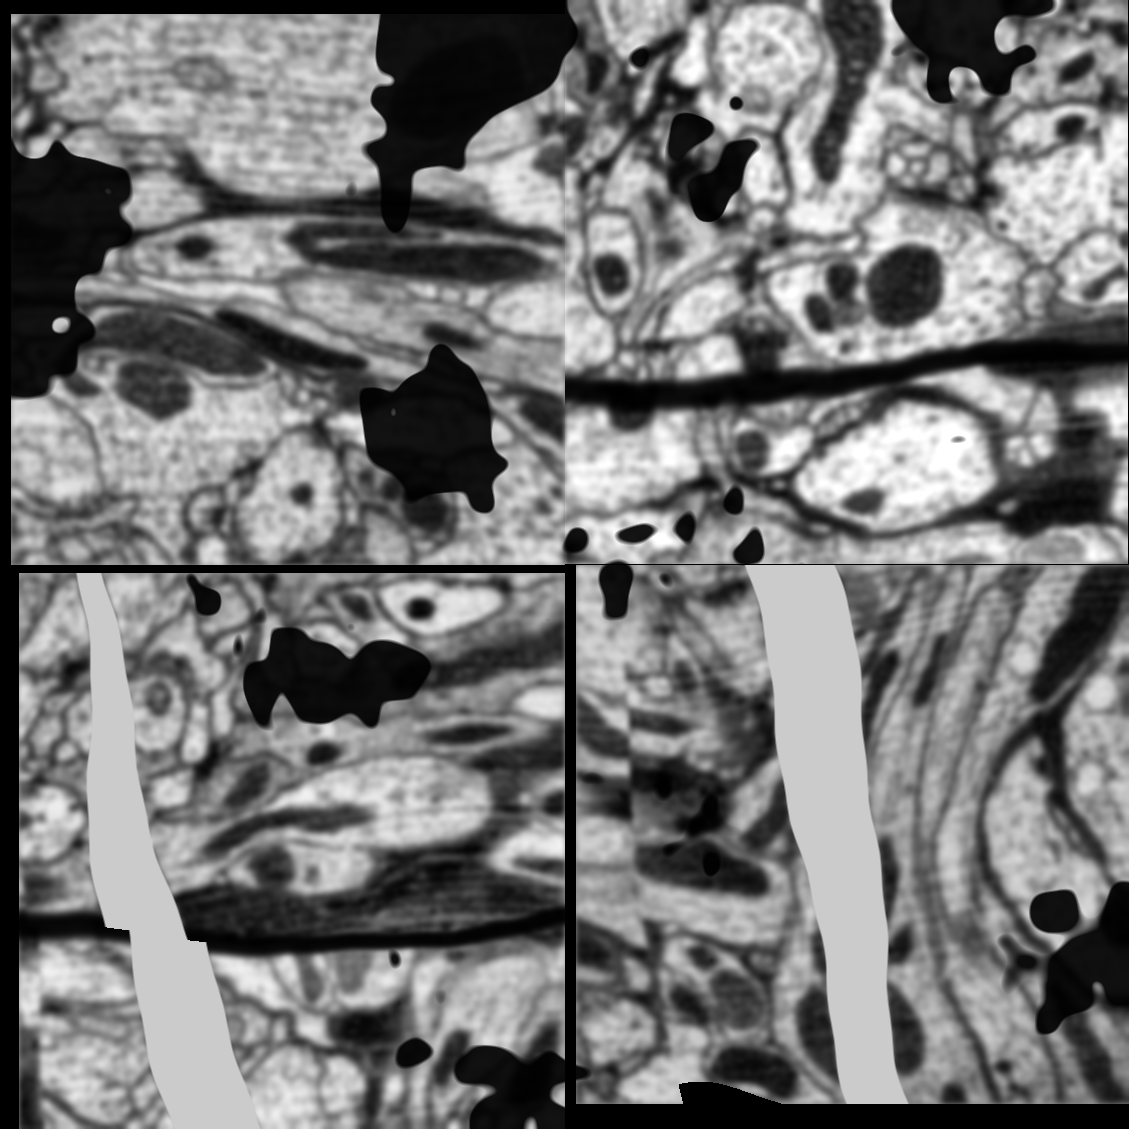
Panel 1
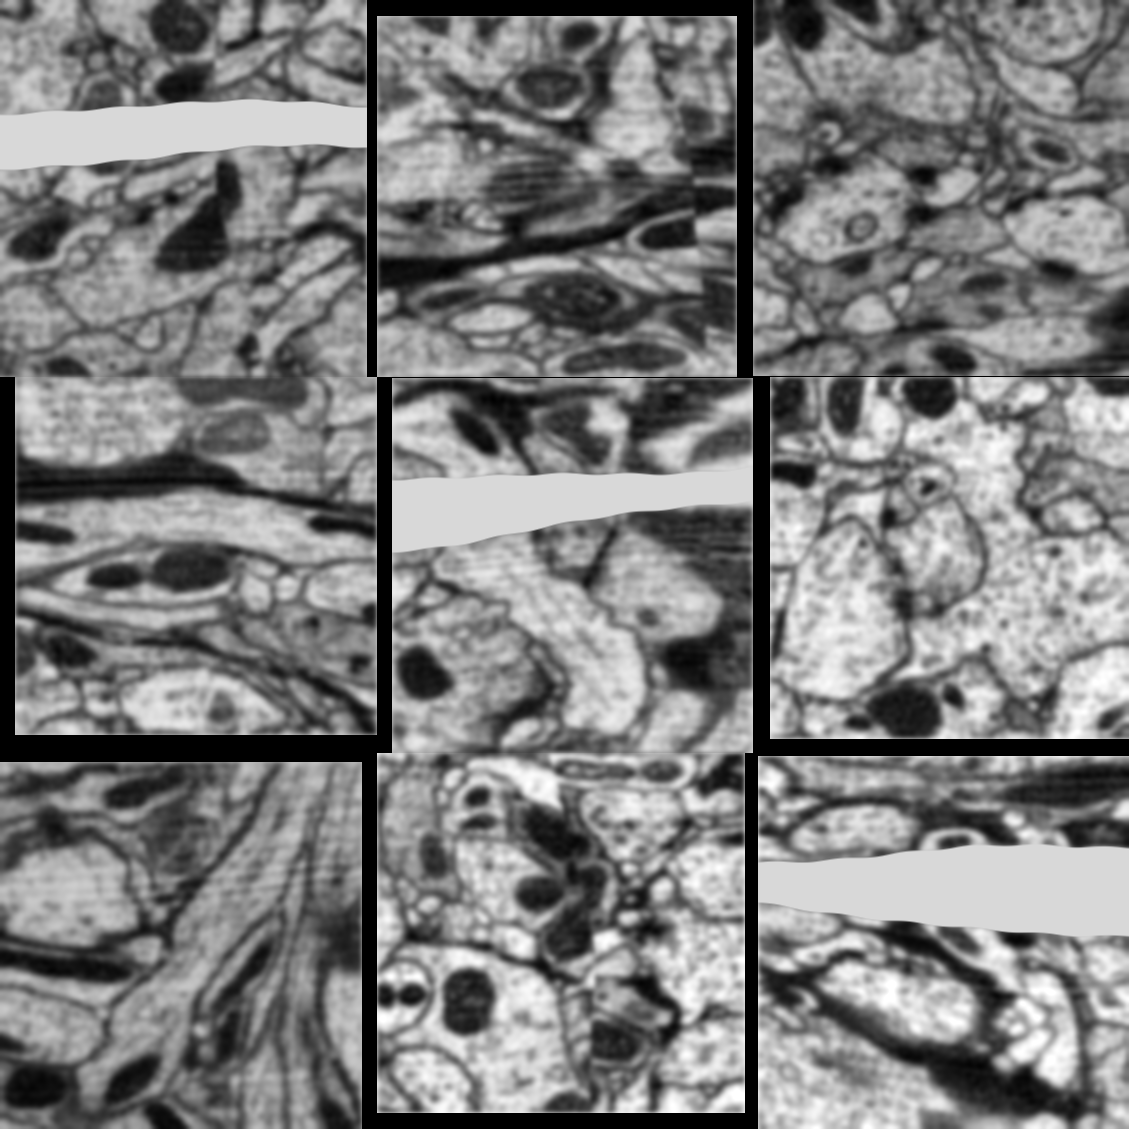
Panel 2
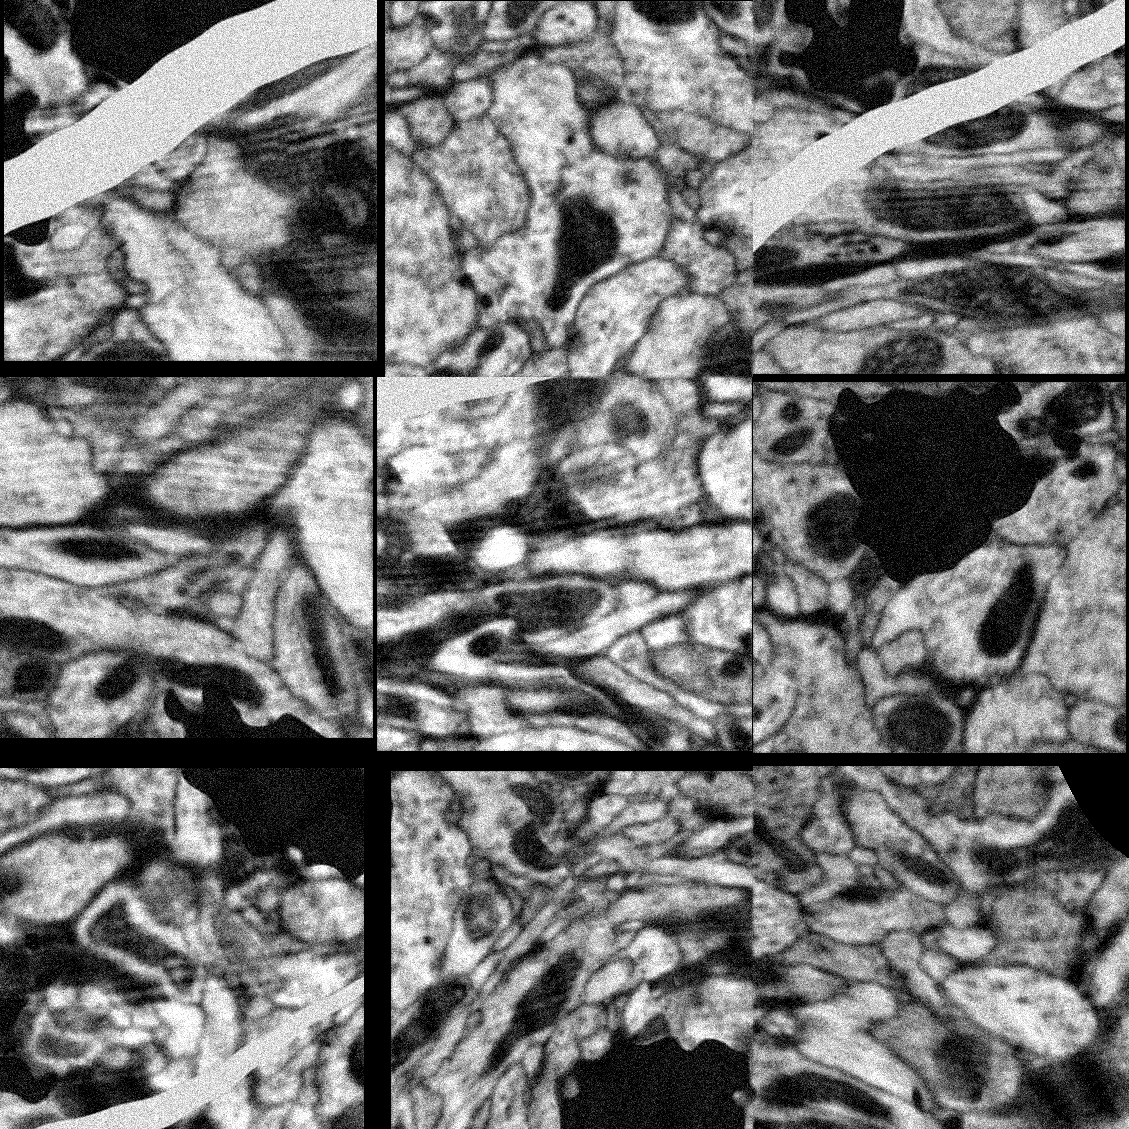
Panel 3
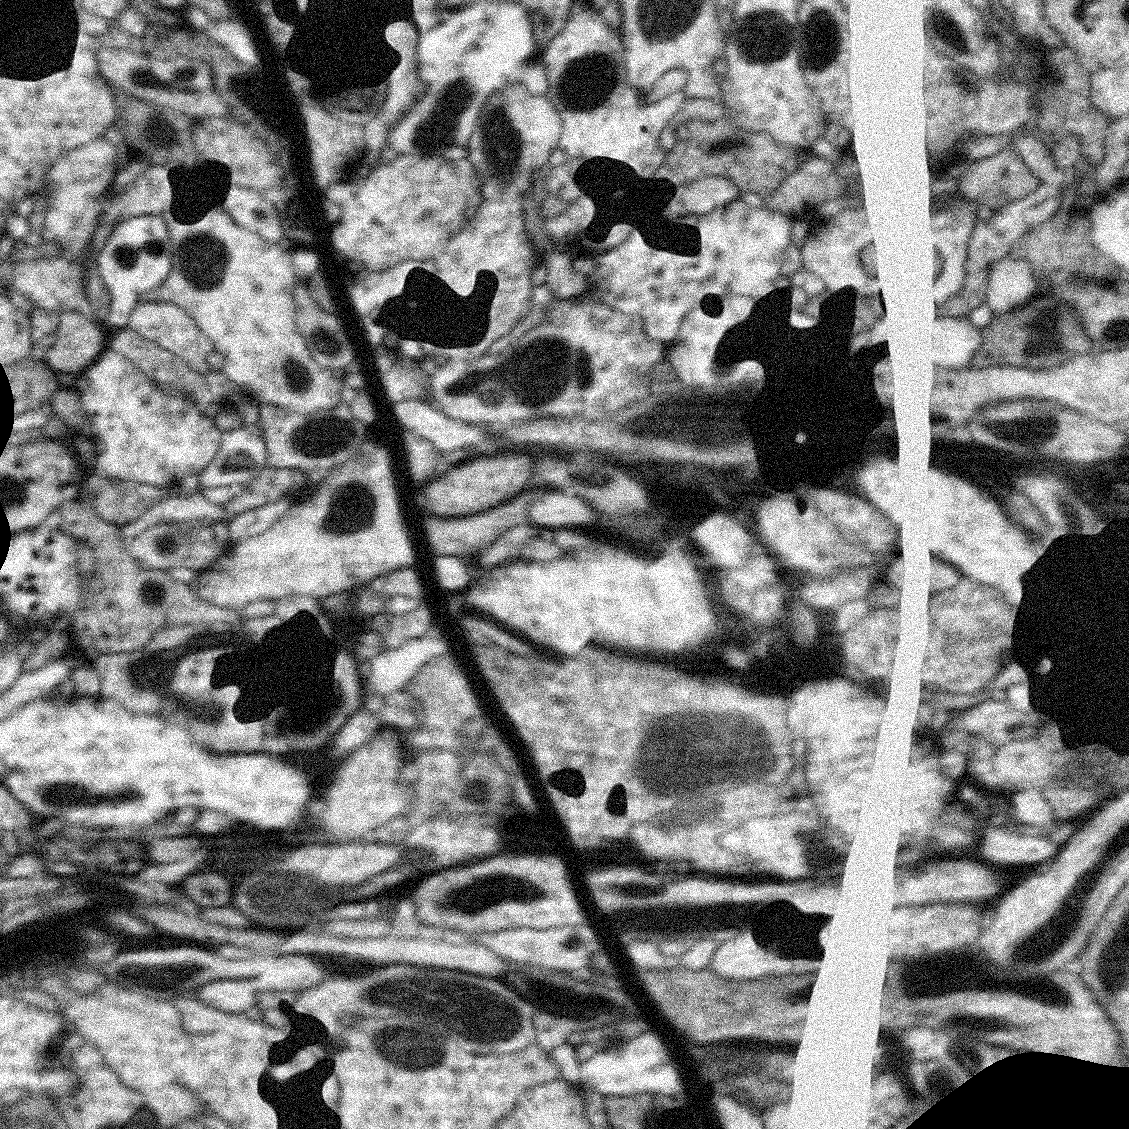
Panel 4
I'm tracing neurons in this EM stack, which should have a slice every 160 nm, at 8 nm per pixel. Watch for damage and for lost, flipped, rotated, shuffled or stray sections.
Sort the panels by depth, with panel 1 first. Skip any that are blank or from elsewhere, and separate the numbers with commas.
1, 4, 2, 3

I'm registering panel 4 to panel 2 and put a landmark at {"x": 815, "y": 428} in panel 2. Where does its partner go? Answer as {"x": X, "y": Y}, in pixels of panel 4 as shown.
{"x": 466, "y": 127}

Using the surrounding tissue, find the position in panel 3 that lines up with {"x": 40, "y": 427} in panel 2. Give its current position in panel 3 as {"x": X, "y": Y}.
{"x": 414, "y": 530}

